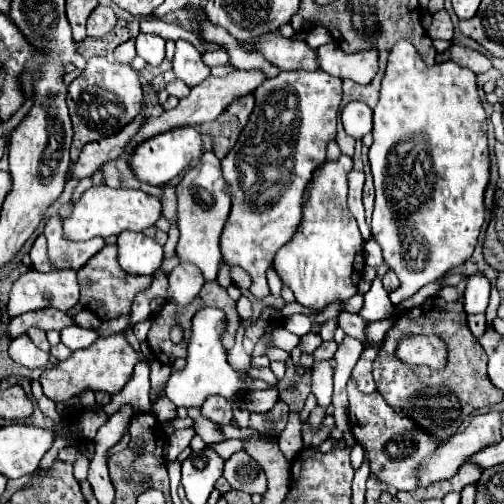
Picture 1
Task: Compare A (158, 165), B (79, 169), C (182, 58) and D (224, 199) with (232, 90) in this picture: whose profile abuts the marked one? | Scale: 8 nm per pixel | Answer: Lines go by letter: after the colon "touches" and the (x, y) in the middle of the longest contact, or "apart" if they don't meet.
A: touches (158, 134)
B: touches (132, 136)
C: touches (201, 81)
D: apart

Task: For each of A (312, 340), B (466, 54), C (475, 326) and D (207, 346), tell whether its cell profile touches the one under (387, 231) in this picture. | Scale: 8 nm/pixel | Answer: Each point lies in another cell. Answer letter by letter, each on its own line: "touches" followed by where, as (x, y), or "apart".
A: apart
B: touches (463, 66)
C: apart
D: apart

